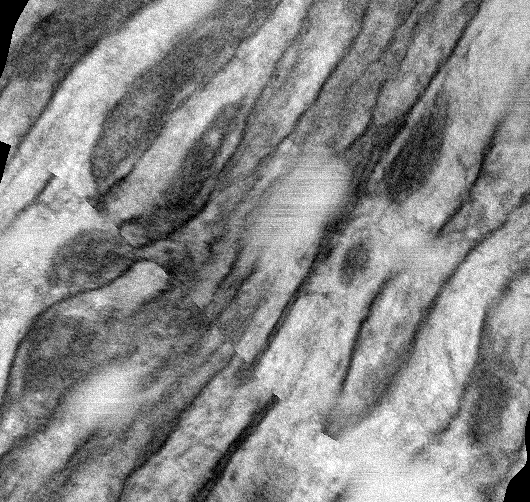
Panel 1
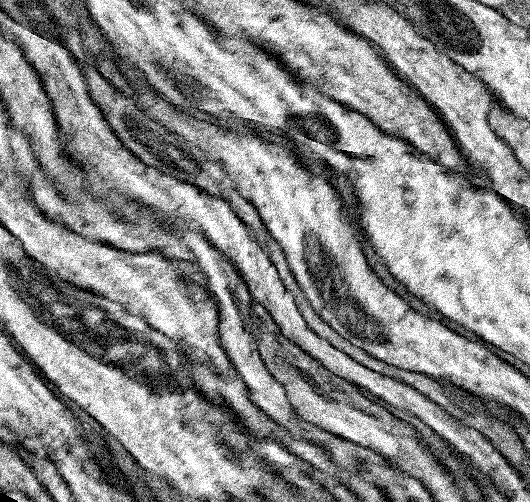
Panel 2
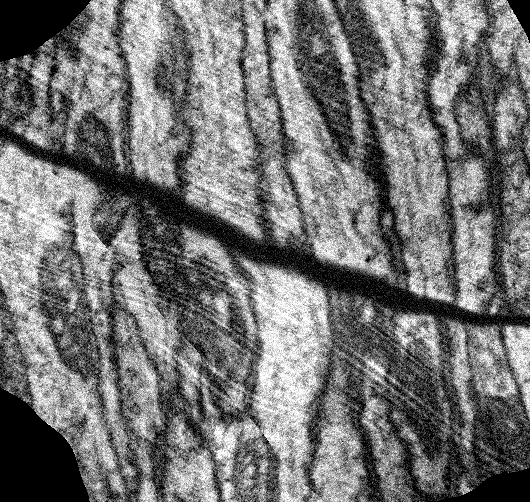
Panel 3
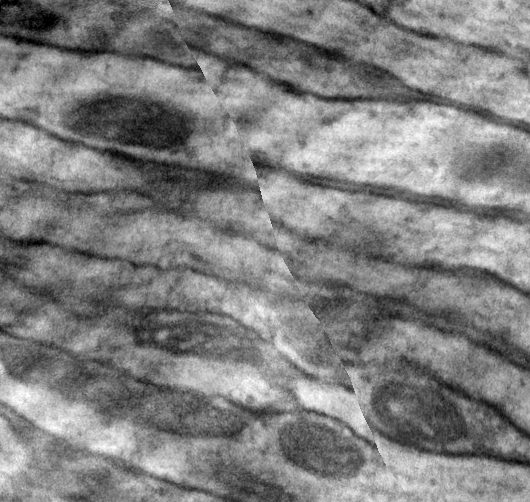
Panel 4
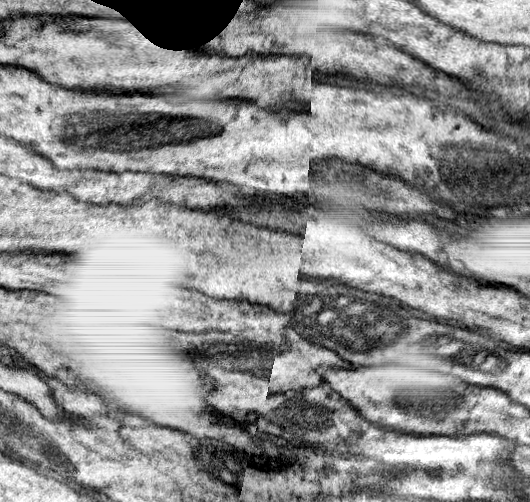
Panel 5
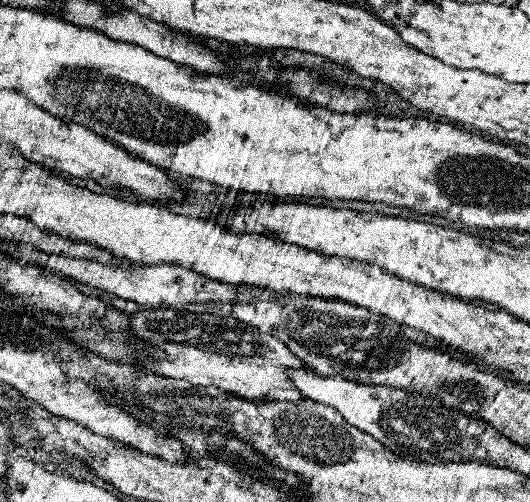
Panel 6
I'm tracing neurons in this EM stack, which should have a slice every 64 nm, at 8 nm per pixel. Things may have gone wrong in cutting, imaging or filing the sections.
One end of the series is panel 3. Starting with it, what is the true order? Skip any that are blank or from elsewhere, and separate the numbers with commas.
3, 5, 6, 4, 1, 2

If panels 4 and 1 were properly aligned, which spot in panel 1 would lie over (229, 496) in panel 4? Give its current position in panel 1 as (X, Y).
(34, 130)

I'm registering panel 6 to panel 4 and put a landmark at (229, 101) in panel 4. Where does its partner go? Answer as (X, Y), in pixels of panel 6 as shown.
(239, 128)

